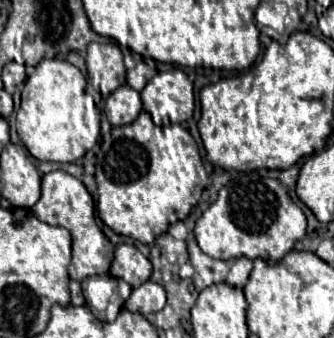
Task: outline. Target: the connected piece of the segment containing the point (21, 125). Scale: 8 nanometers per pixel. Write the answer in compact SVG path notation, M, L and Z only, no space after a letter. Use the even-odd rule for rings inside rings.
M42 60L26 80L16 114L16 130L36 160L76 162L100 136L100 112L92 97L86 96L87 81L82 72L66 60Z

